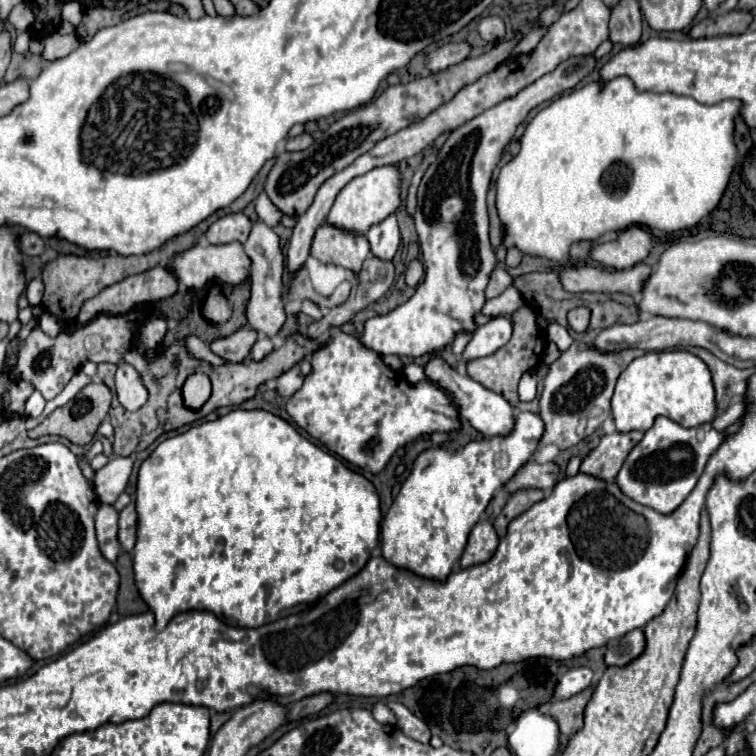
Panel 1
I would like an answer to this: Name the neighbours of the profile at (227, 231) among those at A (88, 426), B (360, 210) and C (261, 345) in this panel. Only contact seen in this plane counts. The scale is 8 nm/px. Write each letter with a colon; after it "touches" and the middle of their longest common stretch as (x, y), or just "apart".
A: apart
B: apart
C: apart

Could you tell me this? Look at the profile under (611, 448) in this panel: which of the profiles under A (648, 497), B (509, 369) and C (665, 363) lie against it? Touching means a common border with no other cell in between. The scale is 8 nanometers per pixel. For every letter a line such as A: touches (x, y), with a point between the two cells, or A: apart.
A: touches (627, 456)
B: apart
C: touches (628, 431)

